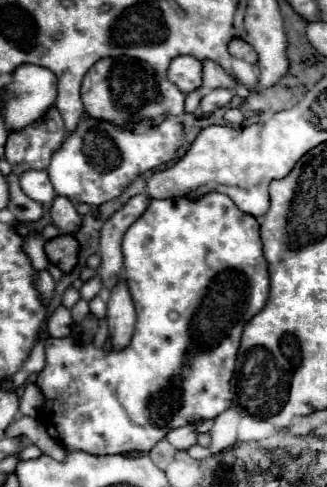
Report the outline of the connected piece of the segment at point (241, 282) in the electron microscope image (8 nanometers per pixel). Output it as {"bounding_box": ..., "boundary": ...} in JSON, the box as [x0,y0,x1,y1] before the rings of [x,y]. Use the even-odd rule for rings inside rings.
{"bounding_box":[38,191,270,455],"boundary":[[[212,191],[210,195],[202,195],[202,199],[152,199],[148,209],[138,217],[130,229],[124,235],[122,241],[122,253],[124,253],[124,269],[122,279],[128,283],[130,295],[134,305],[138,305],[138,319],[136,329],[132,335],[132,341],[122,351],[102,351],[96,349],[92,343],[76,343],[74,337],[64,339],[46,339],[46,367],[38,375],[38,387],[42,389],[46,403],[44,411],[40,415],[42,423],[46,423],[46,429],[52,439],[56,439],[66,451],[86,451],[92,455],[114,455],[114,453],[148,453],[160,439],[168,435],[168,431],[184,425],[194,425],[206,419],[214,419],[222,411],[230,407],[230,379],[234,373],[234,361],[236,351],[240,345],[240,335],[246,327],[246,323],[266,307],[266,299],[270,293],[270,273],[266,271],[266,259],[262,255],[262,241],[260,241],[260,225],[256,219],[250,219],[250,215],[242,213],[232,199],[226,199],[226,195]],[[58,413],[64,413],[64,437],[60,439],[58,429],[52,425],[58,421]]]}

